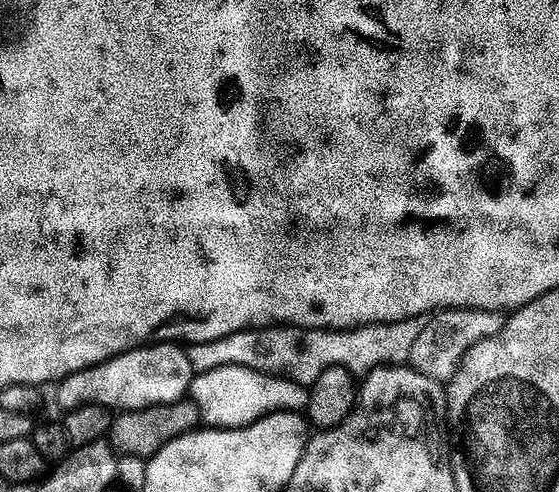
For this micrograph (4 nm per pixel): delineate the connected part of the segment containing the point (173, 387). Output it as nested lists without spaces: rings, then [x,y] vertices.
[[[158,341],[66,375],[55,386],[56,401],[64,411],[77,409],[80,405],[100,405],[109,411],[123,411],[170,404],[191,390],[193,376],[187,352],[179,344]]]

